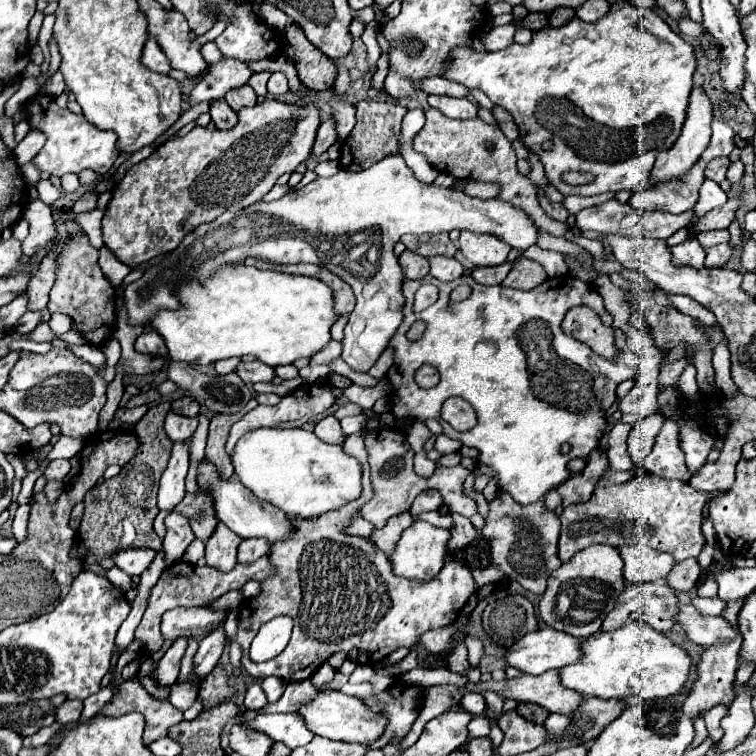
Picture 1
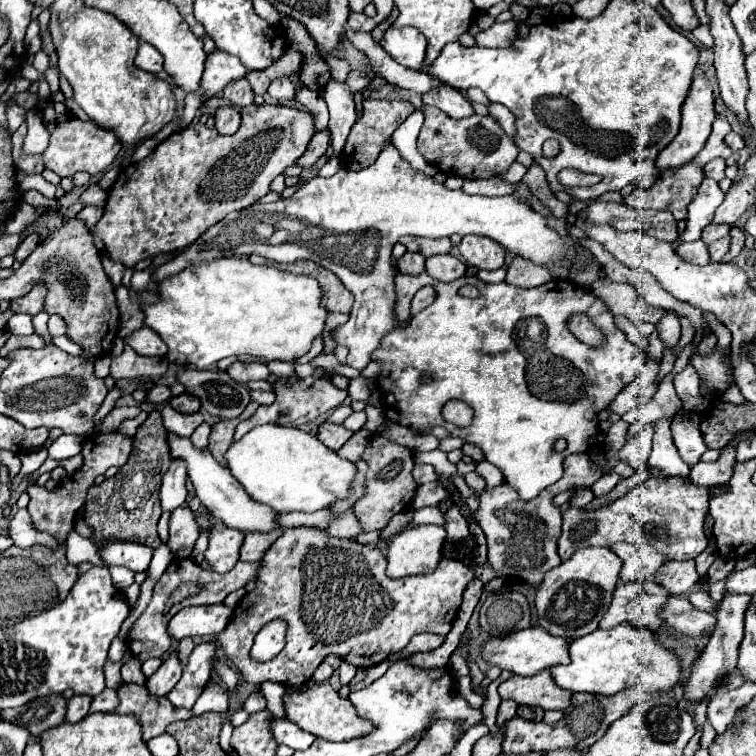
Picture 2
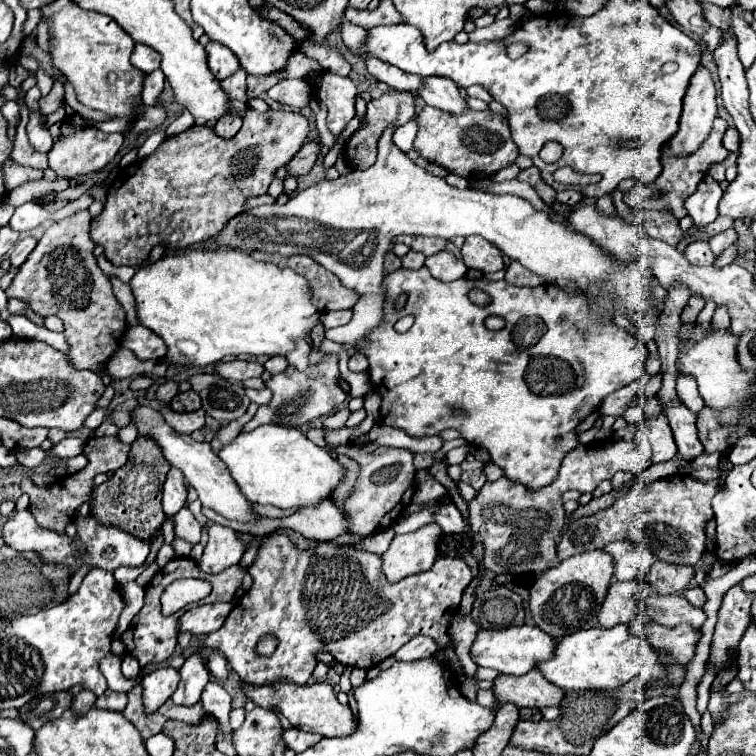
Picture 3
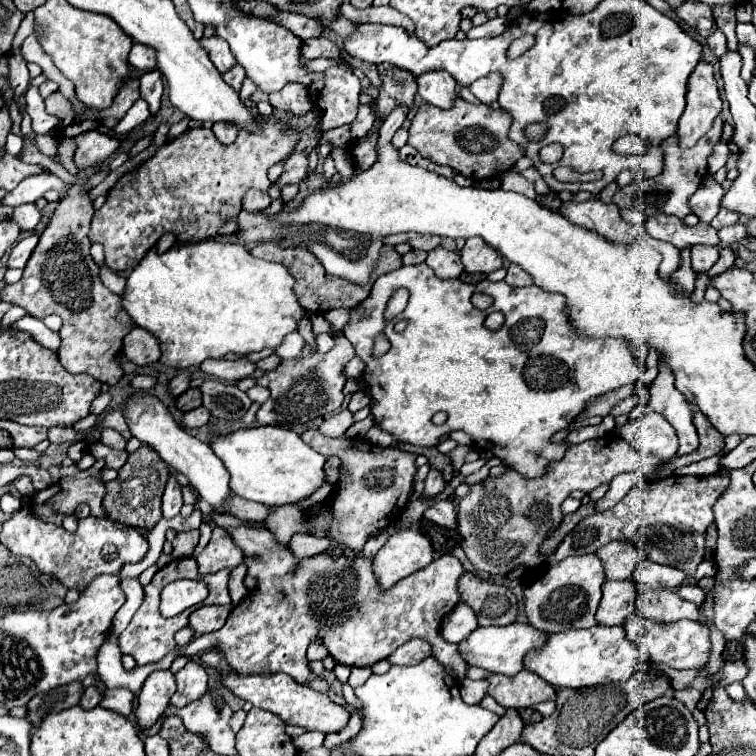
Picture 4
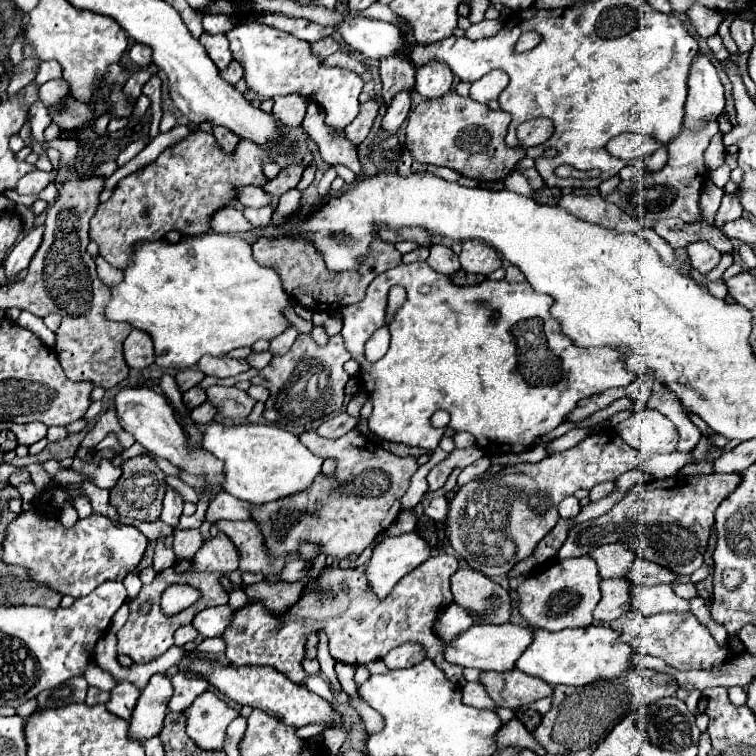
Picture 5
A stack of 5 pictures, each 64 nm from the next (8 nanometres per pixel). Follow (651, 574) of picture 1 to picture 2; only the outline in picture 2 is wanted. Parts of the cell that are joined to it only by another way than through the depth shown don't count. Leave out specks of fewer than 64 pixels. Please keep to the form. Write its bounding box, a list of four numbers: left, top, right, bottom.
[612,542,666,582]

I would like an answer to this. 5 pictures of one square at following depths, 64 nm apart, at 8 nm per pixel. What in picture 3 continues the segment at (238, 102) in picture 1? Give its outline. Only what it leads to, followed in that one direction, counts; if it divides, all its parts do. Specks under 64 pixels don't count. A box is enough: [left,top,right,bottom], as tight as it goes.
[222,68,246,102]

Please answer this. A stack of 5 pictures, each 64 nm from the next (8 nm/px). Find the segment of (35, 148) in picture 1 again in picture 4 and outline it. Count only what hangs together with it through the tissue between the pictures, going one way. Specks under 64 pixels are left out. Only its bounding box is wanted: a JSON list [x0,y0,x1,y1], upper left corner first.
[36,134,56,158]

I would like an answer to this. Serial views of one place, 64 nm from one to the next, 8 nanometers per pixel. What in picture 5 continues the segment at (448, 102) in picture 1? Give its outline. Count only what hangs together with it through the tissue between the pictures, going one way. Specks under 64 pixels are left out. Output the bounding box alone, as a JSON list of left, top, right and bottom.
[416,60,452,98]

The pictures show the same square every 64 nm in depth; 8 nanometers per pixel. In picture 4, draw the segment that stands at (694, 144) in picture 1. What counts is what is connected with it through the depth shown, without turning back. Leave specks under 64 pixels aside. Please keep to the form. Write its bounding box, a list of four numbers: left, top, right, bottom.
[678,60,722,146]

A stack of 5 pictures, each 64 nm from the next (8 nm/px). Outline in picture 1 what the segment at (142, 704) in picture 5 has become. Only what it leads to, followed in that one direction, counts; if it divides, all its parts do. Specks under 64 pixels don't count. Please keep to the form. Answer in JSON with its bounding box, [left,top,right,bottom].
[154,638,188,686]

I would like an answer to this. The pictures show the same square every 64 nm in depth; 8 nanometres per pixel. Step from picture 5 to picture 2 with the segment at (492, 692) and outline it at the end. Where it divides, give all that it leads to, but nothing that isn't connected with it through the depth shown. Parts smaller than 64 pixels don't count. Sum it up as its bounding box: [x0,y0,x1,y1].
[498,670,570,710]

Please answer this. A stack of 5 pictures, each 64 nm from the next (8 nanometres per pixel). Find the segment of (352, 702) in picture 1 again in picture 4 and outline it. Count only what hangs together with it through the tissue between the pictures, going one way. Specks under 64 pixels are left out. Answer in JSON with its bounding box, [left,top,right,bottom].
[220,672,350,732]

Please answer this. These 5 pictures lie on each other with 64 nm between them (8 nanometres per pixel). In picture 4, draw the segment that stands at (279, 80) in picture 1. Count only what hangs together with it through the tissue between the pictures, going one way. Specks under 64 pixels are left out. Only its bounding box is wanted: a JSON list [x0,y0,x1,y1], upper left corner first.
[268,86,312,116]

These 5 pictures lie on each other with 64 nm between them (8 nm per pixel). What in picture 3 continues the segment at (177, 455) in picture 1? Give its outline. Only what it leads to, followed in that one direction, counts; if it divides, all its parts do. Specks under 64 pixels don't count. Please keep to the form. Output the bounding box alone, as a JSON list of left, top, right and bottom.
[162,468,186,516]

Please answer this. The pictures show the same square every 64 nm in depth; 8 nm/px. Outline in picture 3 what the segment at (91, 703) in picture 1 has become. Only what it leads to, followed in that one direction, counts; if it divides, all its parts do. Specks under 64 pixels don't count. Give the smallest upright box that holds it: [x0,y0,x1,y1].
[96,690,126,712]

